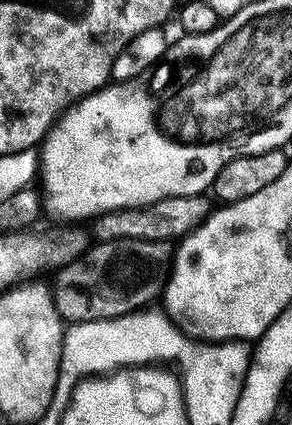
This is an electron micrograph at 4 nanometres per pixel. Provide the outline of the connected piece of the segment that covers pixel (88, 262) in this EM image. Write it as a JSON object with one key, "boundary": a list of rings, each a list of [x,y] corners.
{"boundary":[[[122,238],[121,240],[100,240],[93,243],[88,251],[74,262],[55,273],[51,281],[50,291],[52,301],[58,310],[60,319],[69,325],[90,322],[91,320],[113,320],[116,316],[127,316],[130,312],[138,312],[149,307],[148,304],[160,291],[165,291],[166,281],[169,279],[174,263],[172,257],[173,245],[166,240],[135,240]]]}

